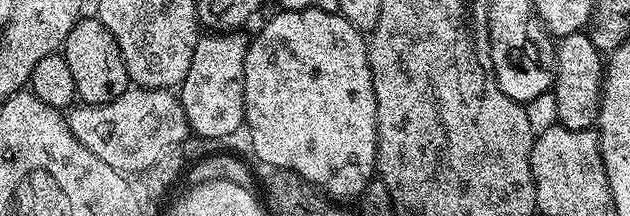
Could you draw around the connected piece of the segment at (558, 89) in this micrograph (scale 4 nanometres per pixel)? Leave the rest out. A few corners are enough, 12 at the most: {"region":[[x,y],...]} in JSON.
{"region":[[585,32],[556,45],[557,124],[594,129],[604,57]]}

